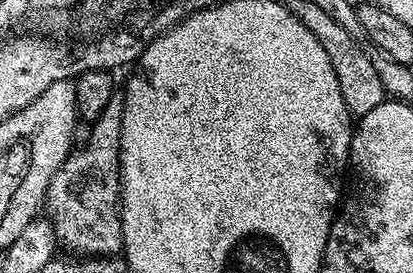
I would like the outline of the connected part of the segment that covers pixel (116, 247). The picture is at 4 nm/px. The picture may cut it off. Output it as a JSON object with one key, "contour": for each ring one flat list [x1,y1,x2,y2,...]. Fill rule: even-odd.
{"contour":[[114,96,100,111,100,115,89,126,90,142,77,151,71,152,64,159,60,171,52,175,52,183,48,183,44,213,54,228,57,244,63,249,71,249,71,254,87,257,112,257,122,253,122,215,120,212,120,194,122,180,120,179,120,127,124,119,122,97]]}

